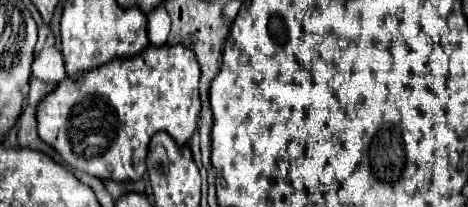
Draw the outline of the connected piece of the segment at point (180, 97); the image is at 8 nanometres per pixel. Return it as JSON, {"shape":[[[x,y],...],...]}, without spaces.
{"shape":[[[148,45],[138,55],[116,57],[96,69],[76,73],[60,81],[56,89],[36,107],[38,135],[46,145],[56,149],[68,165],[84,173],[90,173],[102,181],[138,181],[146,173],[144,159],[154,133],[166,131],[178,145],[186,145],[190,141],[200,115],[198,81],[200,65],[192,49],[184,45]]]}

